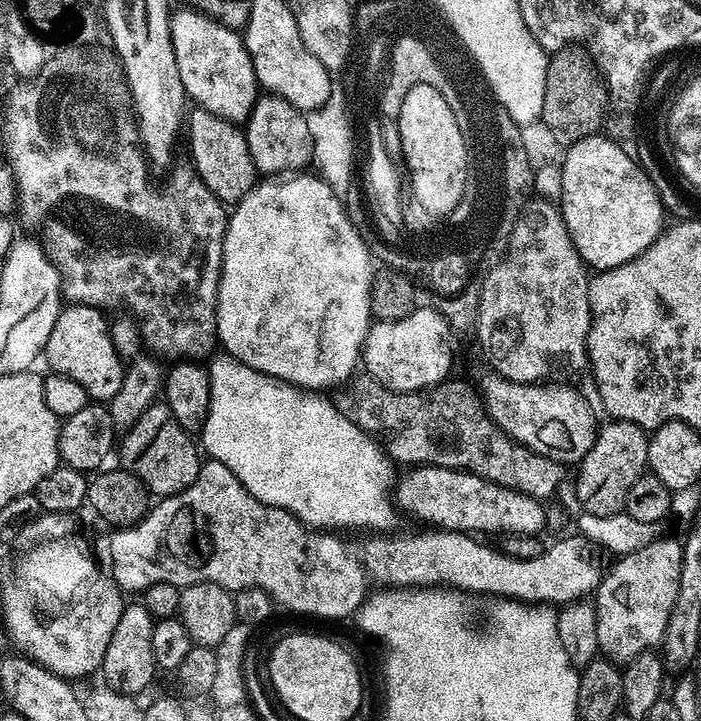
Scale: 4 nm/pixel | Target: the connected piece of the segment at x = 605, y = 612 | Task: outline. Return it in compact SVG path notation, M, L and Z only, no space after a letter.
M664 536L661 540L649 539L640 549L621 555L616 560L617 564L603 573L594 593L598 642L617 665L627 664L663 641L680 593L683 561L683 543Z

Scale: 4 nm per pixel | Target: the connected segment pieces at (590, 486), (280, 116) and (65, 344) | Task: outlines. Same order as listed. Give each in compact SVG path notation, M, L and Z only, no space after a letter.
M609 419L607 423L599 425L596 440L580 461L580 473L576 476L576 496L580 499L580 508L596 515L623 512L630 486L634 486L634 482L638 482L638 478L645 475L648 468L649 433L634 422Z
M257 95L242 131L257 173L288 174L303 169L300 167L312 159L312 141L308 137L305 117L280 96Z
M79 302L61 307L42 353L55 375L78 382L78 386L82 386L82 390L86 390L86 394L96 402L110 401L114 394L118 394L126 367L118 350L114 350L114 342L108 333L110 324L107 319L104 321L102 313L100 308Z

